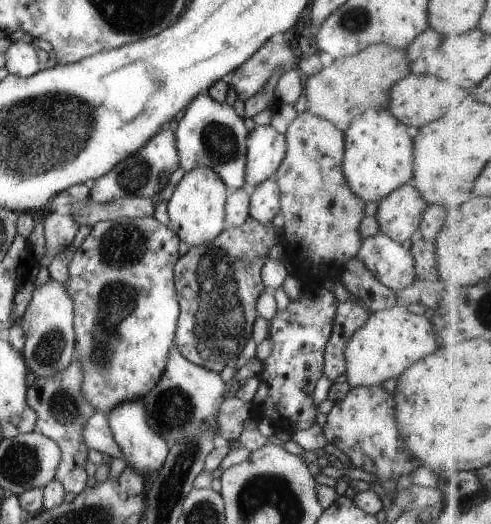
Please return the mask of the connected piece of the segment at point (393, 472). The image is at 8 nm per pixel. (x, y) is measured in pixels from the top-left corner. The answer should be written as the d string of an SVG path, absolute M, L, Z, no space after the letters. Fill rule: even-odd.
M382 385L373 387L351 387L343 400L336 400L328 414L326 425L322 428L327 439L328 447L337 447L349 457L352 468L362 468L378 476L381 480L398 479L402 474L410 474L415 467L423 465L400 436L396 421L396 402L394 394L387 392Z

